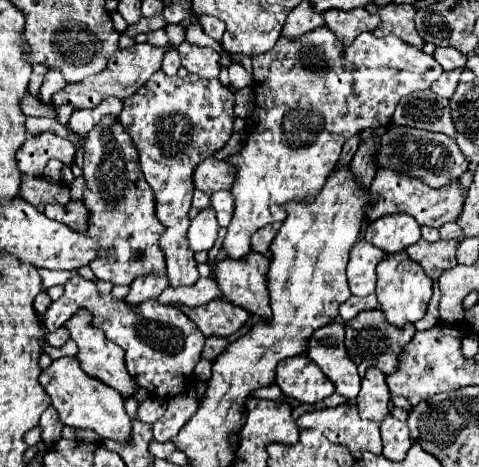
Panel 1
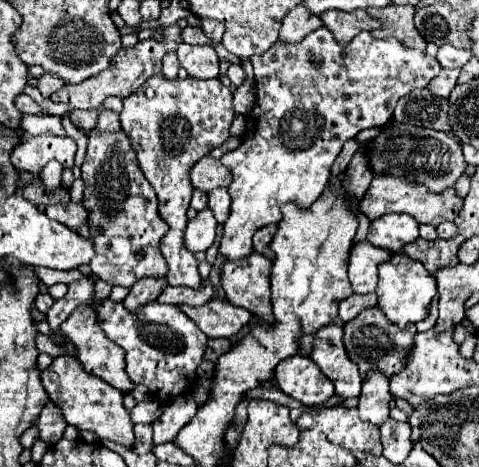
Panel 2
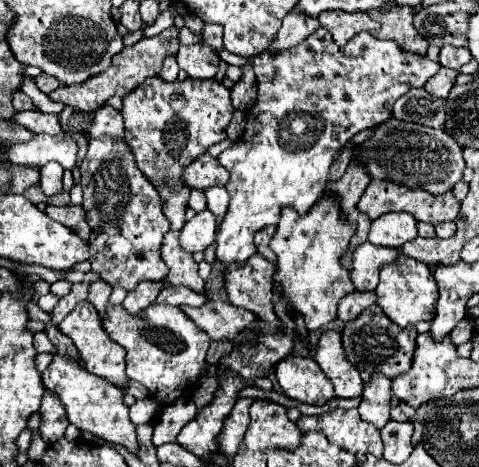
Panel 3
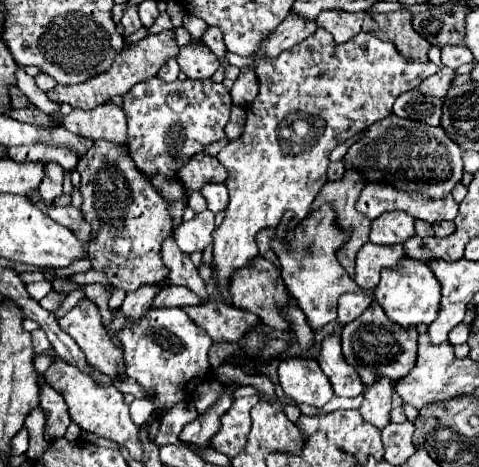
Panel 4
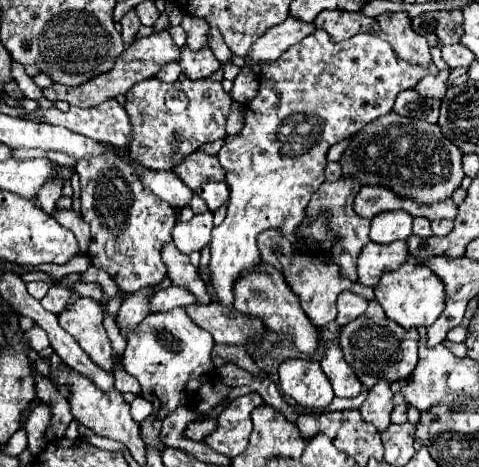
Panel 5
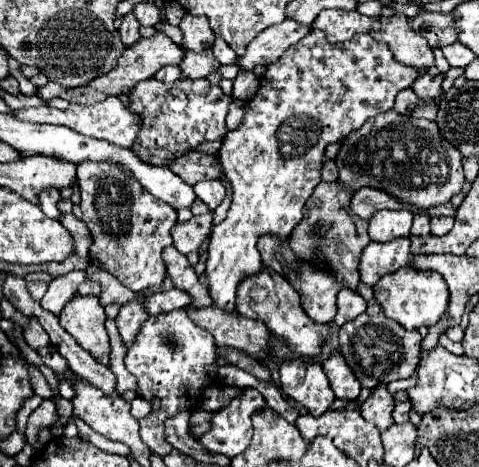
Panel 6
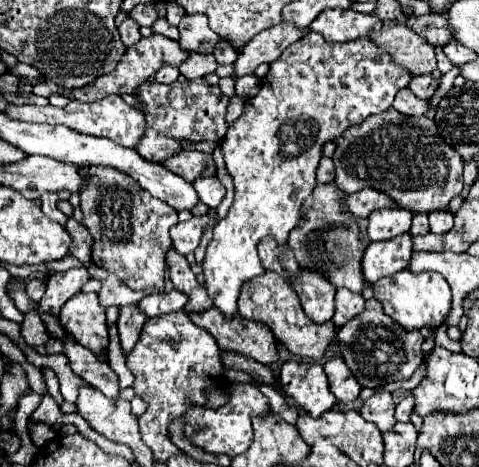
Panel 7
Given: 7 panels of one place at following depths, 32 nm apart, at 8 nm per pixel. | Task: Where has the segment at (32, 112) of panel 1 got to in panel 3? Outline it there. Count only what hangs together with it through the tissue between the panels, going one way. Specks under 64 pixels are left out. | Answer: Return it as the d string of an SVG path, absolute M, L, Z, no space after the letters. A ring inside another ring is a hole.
M20 90L13 93L12 104L14 110L36 110L36 106L32 104L32 100L24 92L20 92Z

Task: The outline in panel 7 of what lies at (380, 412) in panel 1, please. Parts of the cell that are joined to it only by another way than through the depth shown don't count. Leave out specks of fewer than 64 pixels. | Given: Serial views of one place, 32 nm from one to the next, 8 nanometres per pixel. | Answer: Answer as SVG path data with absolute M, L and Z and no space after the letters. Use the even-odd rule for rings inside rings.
M382 390L364 402L360 414L364 416L364 420L374 422L380 428L380 432L390 432L396 424L394 410L396 410L396 404L394 404L390 392Z

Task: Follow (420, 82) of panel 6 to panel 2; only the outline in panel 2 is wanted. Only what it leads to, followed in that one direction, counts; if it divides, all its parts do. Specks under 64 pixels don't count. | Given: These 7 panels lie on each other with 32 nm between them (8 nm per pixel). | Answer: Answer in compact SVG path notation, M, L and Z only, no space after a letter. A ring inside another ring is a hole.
M442 68L442 72L428 84L428 90L434 94L434 96L440 96L440 98L448 98L452 88L456 86L456 80L460 76L460 70L448 70L448 68Z

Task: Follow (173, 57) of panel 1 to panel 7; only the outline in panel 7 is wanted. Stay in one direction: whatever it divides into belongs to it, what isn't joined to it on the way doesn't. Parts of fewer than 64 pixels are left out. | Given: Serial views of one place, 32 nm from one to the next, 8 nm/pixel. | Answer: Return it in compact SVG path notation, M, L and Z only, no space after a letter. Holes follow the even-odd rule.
M164 66L154 74L154 80L160 84L172 84L178 80L178 76L180 76L180 72L176 66Z

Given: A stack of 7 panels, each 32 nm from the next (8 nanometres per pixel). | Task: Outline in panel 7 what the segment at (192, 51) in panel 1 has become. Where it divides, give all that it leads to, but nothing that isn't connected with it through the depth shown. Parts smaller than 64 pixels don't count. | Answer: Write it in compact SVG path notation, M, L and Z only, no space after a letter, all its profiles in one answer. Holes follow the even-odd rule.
M192 52L188 56L188 60L184 60L180 64L180 74L186 78L186 80L198 80L210 72L214 72L218 68L218 62L214 60L212 54L198 54L198 52Z

